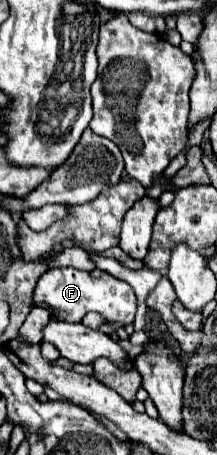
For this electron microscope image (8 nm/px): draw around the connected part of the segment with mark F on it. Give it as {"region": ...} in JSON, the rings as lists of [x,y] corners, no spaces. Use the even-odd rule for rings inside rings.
{"region":[[[77,268],[47,270],[37,282],[33,302],[35,304],[45,302],[45,304],[53,306],[55,312],[57,312],[57,318],[67,320],[67,322],[81,322],[81,318],[87,312],[95,310],[107,322],[129,326],[129,324],[133,324],[133,318],[135,318],[135,312],[137,312],[137,298],[135,298],[133,288],[127,282],[117,280],[111,274],[107,274],[103,270],[97,270],[97,268],[91,270],[91,272],[83,272],[83,270],[77,270]]]}

